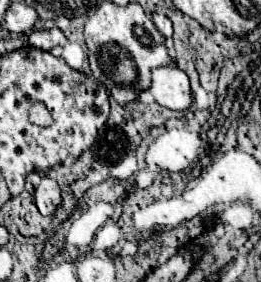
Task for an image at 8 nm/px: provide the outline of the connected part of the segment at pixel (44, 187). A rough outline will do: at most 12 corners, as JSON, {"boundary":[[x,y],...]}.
{"boundary":[[42,176],[34,198],[42,216],[60,206],[60,186]]}

